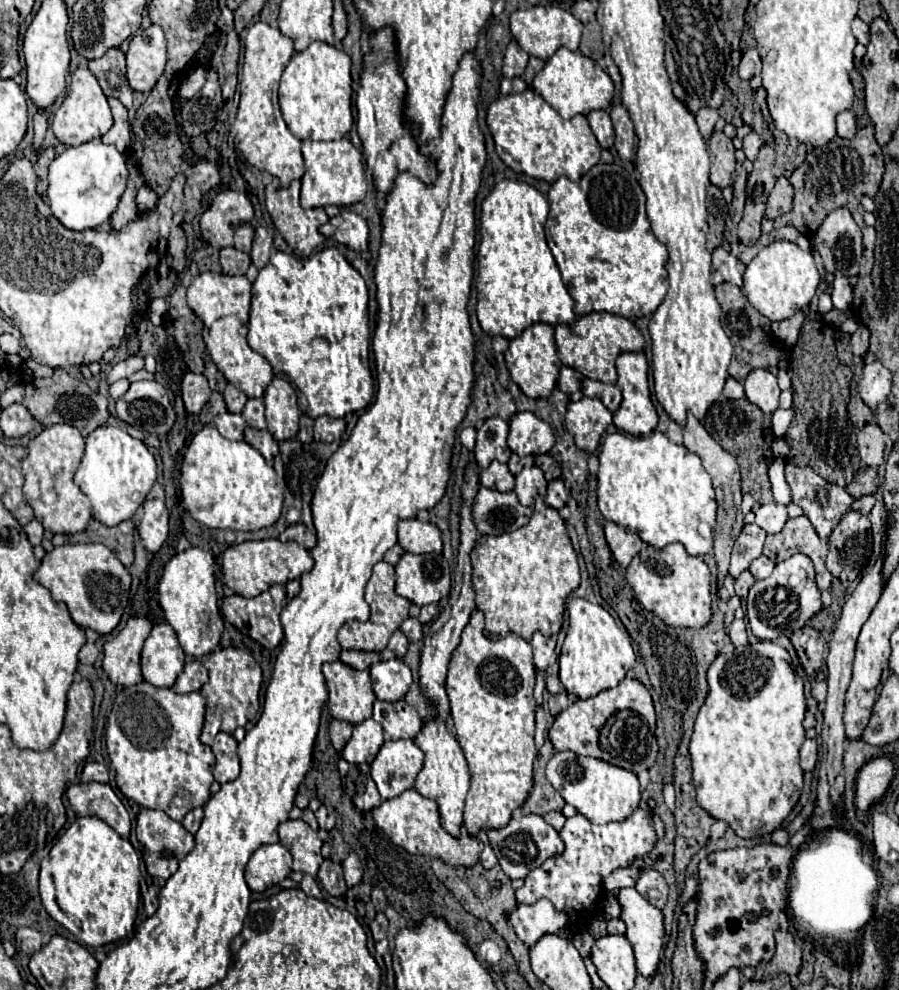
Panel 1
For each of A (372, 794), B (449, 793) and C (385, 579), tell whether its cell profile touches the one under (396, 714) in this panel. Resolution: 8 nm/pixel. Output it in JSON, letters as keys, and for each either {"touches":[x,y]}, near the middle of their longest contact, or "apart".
{"A":"apart","B":{"touches":[418,731]},"C":"apart"}

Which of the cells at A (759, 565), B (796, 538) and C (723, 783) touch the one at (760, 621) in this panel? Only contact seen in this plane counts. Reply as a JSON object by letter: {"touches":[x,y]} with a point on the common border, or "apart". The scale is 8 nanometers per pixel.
{"A":{"touches":[768,575]},"B":{"touches":[809,559]},"C":{"touches":[768,640]}}

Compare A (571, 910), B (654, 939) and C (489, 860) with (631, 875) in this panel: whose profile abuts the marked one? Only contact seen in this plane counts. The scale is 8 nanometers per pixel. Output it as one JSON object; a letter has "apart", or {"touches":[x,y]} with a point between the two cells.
{"A":{"touches":[609,874]},"B":{"touches":[624,887]},"C":"apart"}

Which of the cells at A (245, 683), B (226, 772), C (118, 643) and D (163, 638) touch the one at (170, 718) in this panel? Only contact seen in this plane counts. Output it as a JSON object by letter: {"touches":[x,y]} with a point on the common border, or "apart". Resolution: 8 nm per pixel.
{"A":{"touches":[204,719]},"B":{"touches":[214,762]},"C":{"touches":[130,685]},"D":{"touches":[155,685]}}

